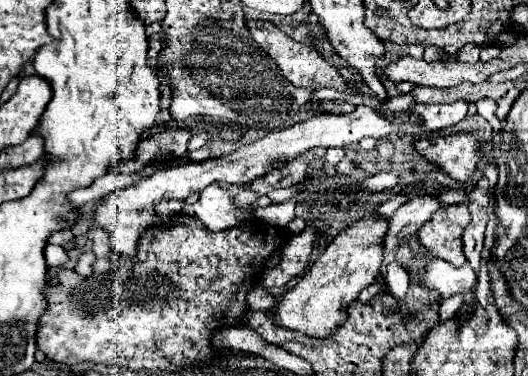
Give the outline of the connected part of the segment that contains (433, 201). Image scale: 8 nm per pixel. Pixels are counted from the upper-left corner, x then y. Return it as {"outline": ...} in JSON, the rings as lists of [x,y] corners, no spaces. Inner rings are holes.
{"outline":[[[416,194],[412,196],[410,202],[406,202],[404,206],[400,206],[392,218],[390,218],[390,228],[388,228],[388,236],[386,236],[386,252],[396,248],[400,238],[402,236],[408,236],[408,234],[416,234],[416,230],[426,222],[430,220],[430,216],[442,208],[442,202],[438,200],[436,194]],[[396,234],[400,238],[396,238]]]}

